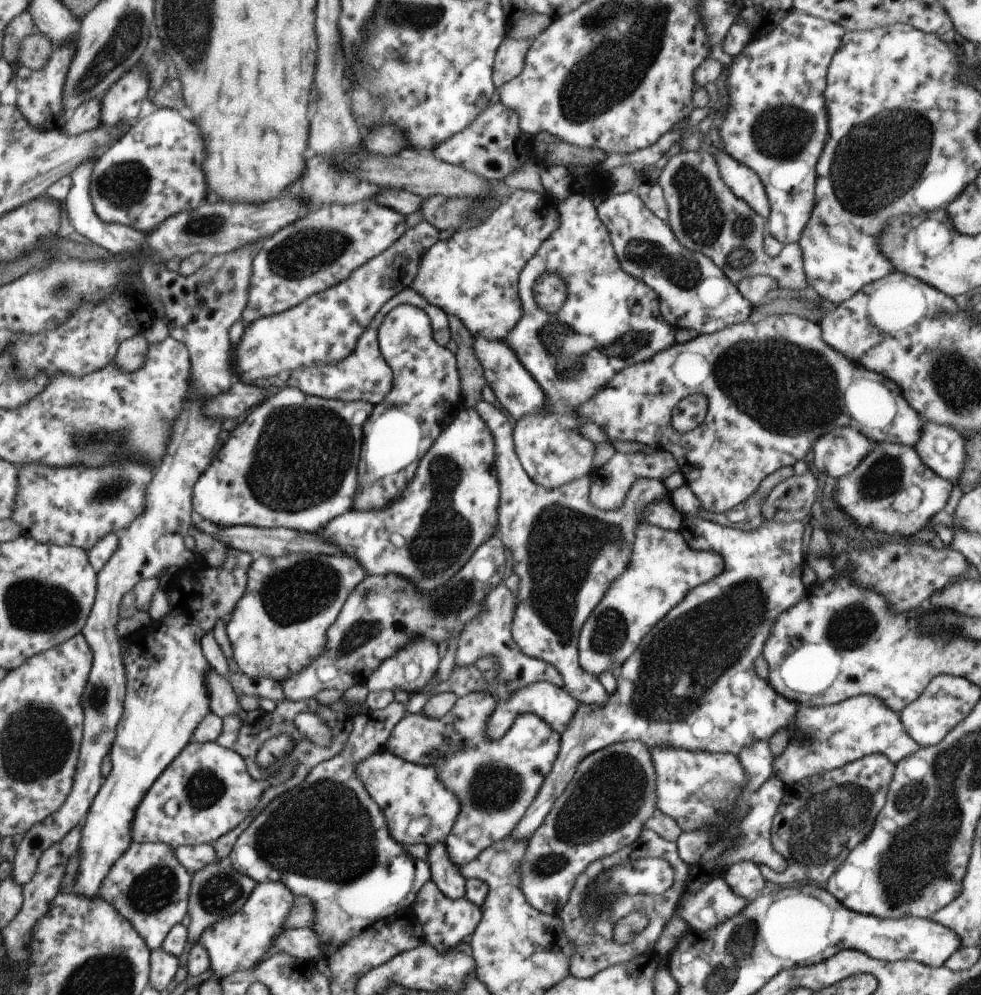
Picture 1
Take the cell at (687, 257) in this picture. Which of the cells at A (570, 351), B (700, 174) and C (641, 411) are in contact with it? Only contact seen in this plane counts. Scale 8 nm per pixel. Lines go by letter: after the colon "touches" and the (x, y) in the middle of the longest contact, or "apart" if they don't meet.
A: touches (627, 273)
B: touches (699, 252)
C: touches (721, 328)

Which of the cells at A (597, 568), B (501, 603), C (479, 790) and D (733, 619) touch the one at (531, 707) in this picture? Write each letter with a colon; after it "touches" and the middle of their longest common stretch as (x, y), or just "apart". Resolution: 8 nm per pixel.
A: touches (570, 696)
B: touches (528, 685)
C: touches (512, 721)
D: touches (568, 719)

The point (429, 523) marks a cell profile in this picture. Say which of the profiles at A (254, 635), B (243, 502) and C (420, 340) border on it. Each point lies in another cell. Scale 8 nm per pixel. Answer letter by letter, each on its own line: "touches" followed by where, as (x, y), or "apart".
A: touches (357, 562)
B: touches (331, 518)
C: touches (411, 476)

